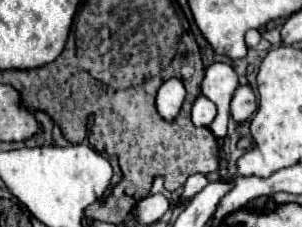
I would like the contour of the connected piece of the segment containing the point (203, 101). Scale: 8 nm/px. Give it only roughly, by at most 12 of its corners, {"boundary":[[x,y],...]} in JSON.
{"boundary":[[199,95],[193,103],[193,125],[207,125],[215,119],[217,107]]}

